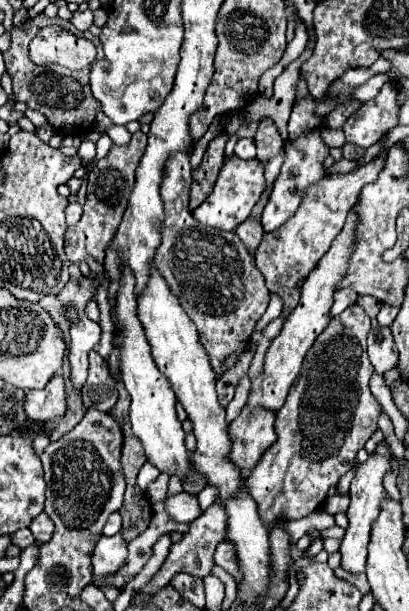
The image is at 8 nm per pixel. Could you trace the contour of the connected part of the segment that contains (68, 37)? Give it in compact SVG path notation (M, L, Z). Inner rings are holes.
M47 26L30 42L30 60L38 66L60 64L70 70L82 70L96 60L96 48L86 38L76 38L59 26Z

